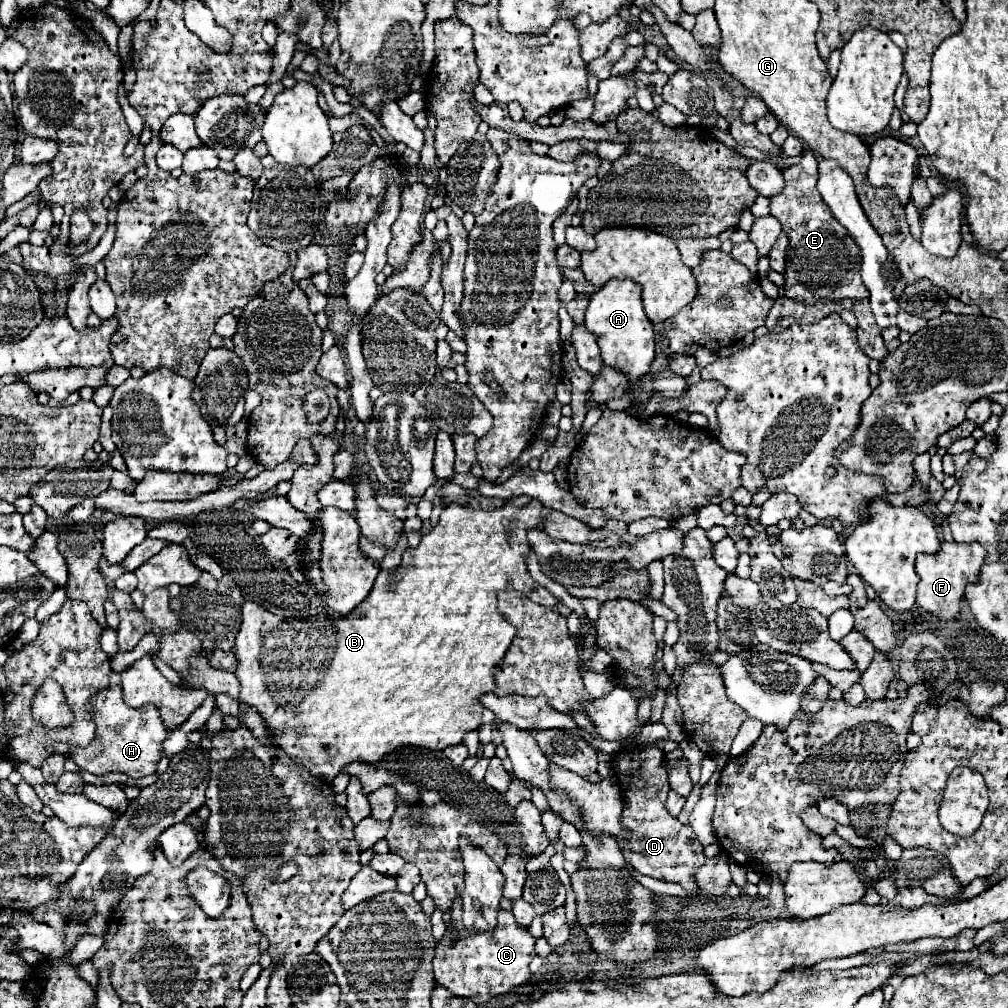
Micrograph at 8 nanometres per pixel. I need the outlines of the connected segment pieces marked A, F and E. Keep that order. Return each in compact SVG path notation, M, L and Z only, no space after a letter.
M612 278L608 284L596 290L590 298L584 326L598 336L600 358L606 366L622 372L630 382L650 372L650 366L656 358L656 338L652 322L646 318L642 308L642 288L632 278Z
M942 542L936 554L920 554L916 558L916 572L920 576L918 584L918 608L930 612L940 620L958 620L960 600L964 598L964 588L968 584L976 584L980 568L984 564L986 550L980 544L958 544L958 542Z
M803 151L802 155L798 164L782 170L784 192L770 200L770 214L782 224L782 230L790 238L784 270L784 296L802 304L836 302L844 298L864 300L868 298L868 290L860 280L860 248L856 248L846 228L832 216L816 190L818 160L811 151Z

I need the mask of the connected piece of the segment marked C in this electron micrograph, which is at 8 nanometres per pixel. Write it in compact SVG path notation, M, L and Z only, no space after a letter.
M456 900L452 906L452 924L456 924L458 938L452 942L448 932L436 946L434 956L434 980L436 984L448 988L456 996L464 996L474 1000L476 1004L484 1004L494 996L508 994L512 988L530 980L528 964L536 956L534 952L534 936L520 928L514 916L506 910L498 914L498 926L494 932L464 932L462 928L462 900Z

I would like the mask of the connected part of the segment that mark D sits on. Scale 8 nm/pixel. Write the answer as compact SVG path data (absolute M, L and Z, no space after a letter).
M634 744L630 748L622 748L612 760L612 770L616 782L620 784L620 794L624 796L624 812L620 822L628 828L630 838L618 840L620 850L626 856L626 862L644 876L678 882L684 890L696 892L698 886L694 882L694 872L706 862L704 848L696 840L696 834L688 824L680 824L667 812L665 803L668 792L668 772L666 772L666 756L654 744Z

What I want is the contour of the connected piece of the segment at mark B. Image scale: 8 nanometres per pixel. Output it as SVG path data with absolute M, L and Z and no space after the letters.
M516 496L510 498L504 508L498 508L494 512L486 510L474 510L474 508L462 508L460 504L450 504L442 510L440 522L422 536L422 542L418 548L408 548L402 554L402 562L394 570L382 570L372 586L372 592L356 606L356 612L350 612L348 616L340 616L336 620L336 612L326 610L326 604L320 600L318 590L314 586L308 588L296 588L286 582L286 586L280 584L244 584L240 588L244 596L242 604L242 626L234 642L234 656L238 662L236 678L240 680L240 702L246 706L252 706L258 710L258 714L264 720L264 726L270 736L274 736L274 746L280 746L296 764L308 768L312 776L322 778L326 782L334 780L344 766L350 762L364 762L370 766L378 766L384 762L386 754L392 754L406 746L416 748L430 748L430 750L444 750L446 746L460 744L464 734L468 730L478 730L482 724L482 704L480 696L494 690L494 668L502 660L504 652L508 650L512 638L516 636L516 628L504 620L502 614L496 610L496 590L520 590L533 602L551 607L558 604L558 600L540 584L536 584L526 568L526 556L528 556L528 540L526 532L530 528L536 528L540 524L542 516L542 502L532 496Z

